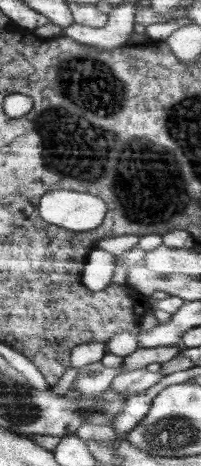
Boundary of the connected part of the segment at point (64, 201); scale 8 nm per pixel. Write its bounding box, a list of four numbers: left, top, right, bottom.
[39,190,107,230]

